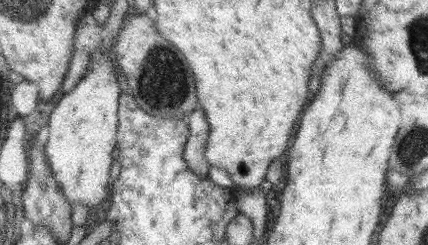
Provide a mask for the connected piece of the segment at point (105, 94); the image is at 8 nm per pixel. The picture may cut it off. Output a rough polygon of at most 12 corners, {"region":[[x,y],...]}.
{"region":[[112,58],[51,112],[45,154],[63,196],[110,197],[120,85]]}

